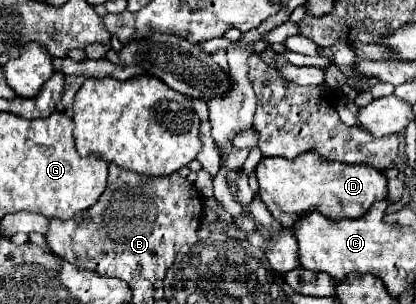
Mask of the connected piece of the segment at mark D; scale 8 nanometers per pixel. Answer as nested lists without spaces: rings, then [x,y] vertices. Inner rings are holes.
[[[315,152],[299,154],[293,160],[261,158],[255,174],[259,180],[259,198],[265,202],[271,216],[289,230],[295,220],[311,214],[313,210],[331,220],[355,220],[365,216],[373,202],[385,198],[385,176],[377,168],[323,160],[321,156],[315,156]]]

